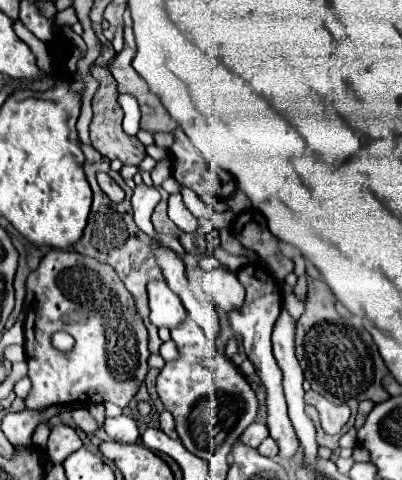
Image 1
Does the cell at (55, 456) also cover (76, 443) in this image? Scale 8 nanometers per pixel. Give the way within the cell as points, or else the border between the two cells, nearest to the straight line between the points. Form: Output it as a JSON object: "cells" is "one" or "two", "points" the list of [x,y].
{"cells":"one","points":[[65,448]]}

